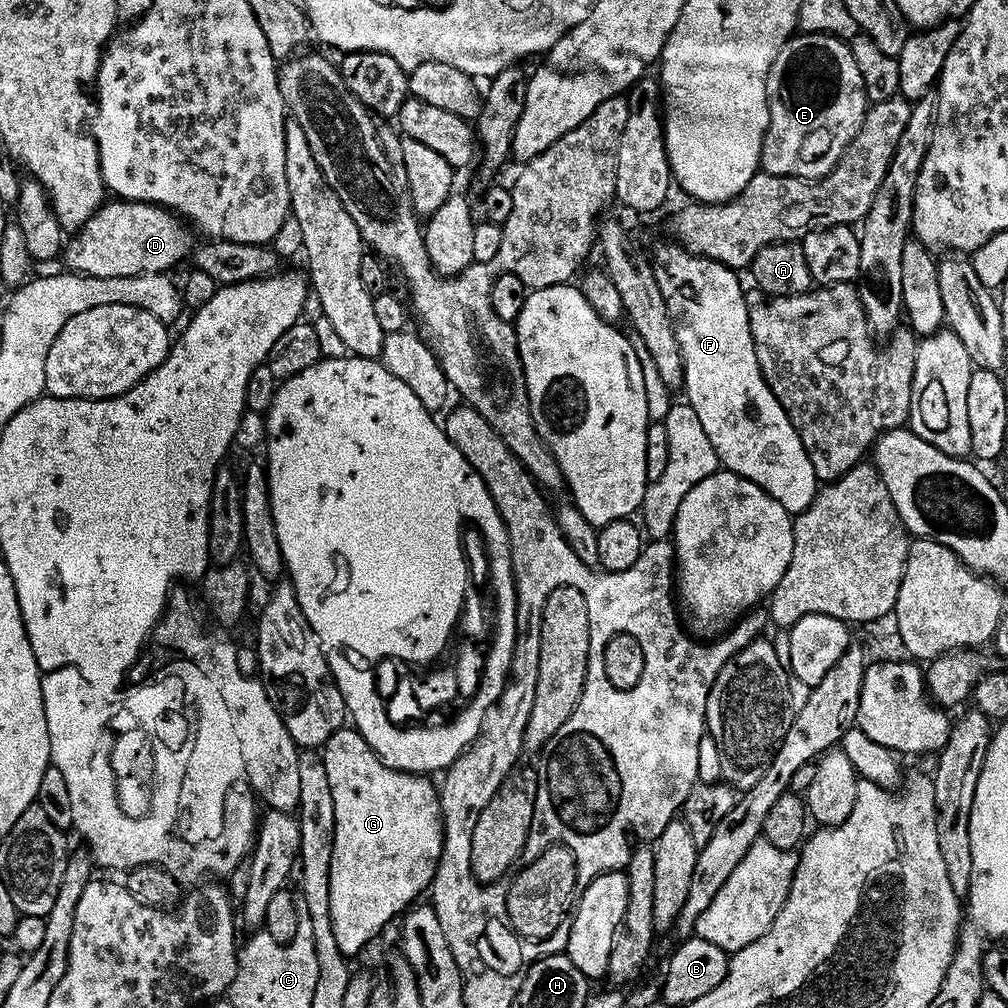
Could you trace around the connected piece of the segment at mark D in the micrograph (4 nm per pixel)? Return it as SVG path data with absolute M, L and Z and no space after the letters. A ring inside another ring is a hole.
M108 202L85 228L71 237L66 248L67 267L79 276L98 279L168 274L193 255L191 234L167 209L152 204Z

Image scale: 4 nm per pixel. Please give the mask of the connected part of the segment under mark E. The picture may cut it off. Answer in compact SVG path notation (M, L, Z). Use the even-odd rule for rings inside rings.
M807 34L789 40L782 54L778 54L768 79L768 105L772 127L764 143L763 171L770 176L794 176L809 182L819 182L831 176L840 165L840 159L858 138L870 107L851 47L837 36Z

